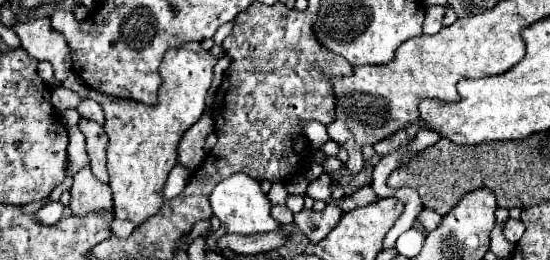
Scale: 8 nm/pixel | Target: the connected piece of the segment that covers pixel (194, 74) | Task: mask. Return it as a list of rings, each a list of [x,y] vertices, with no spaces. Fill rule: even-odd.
[[[187,42],[177,48],[169,48],[159,66],[161,86],[157,94],[159,102],[155,106],[87,90],[87,84],[77,74],[69,74],[69,78],[61,82],[61,86],[75,90],[77,94],[93,98],[105,110],[105,132],[109,136],[107,172],[115,200],[115,218],[131,220],[139,226],[163,206],[161,188],[171,168],[177,164],[177,142],[185,130],[203,116],[205,96],[213,82],[215,64],[217,56],[205,50],[201,42]]]

